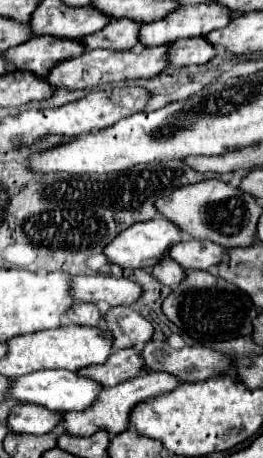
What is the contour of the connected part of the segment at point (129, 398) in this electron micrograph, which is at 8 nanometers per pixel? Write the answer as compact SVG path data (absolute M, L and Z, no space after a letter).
M143 373L143 375L137 375L133 379L127 379L125 383L119 383L117 387L109 387L109 389L103 389L101 391L101 399L97 399L97 403L93 403L93 407L89 407L89 411L65 411L61 413L61 425L57 431L65 431L73 437L89 437L93 435L95 431L107 431L111 437L129 429L129 411L149 399L149 397L157 397L161 393L167 393L167 391L173 391L173 387L177 387L179 381L169 375L169 373Z

